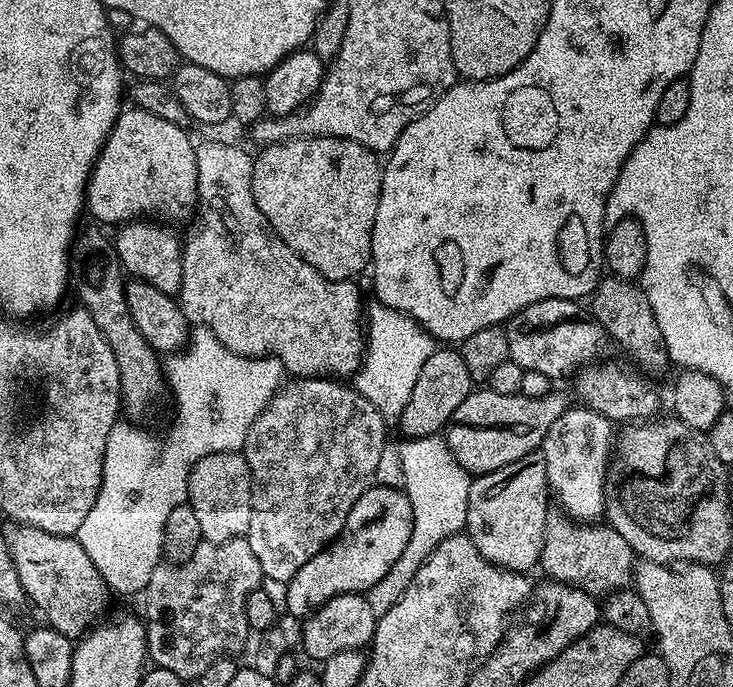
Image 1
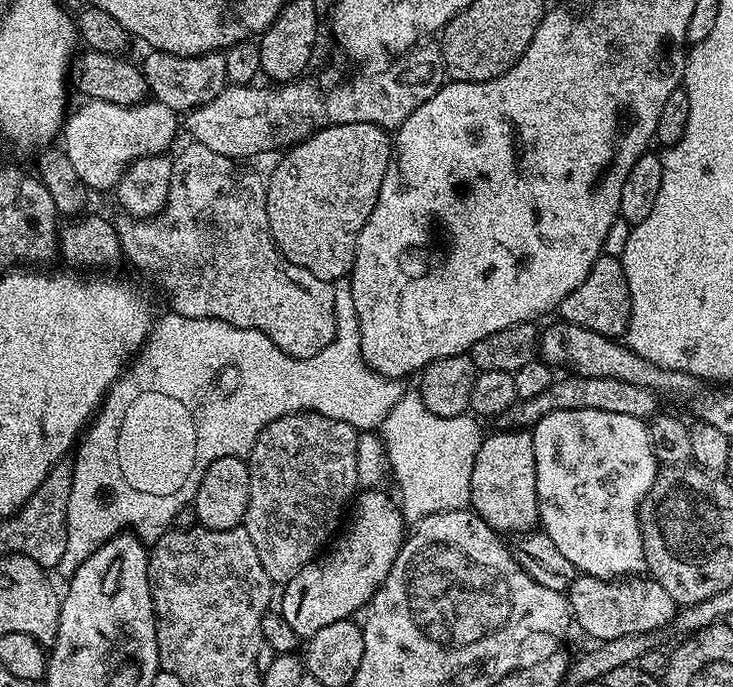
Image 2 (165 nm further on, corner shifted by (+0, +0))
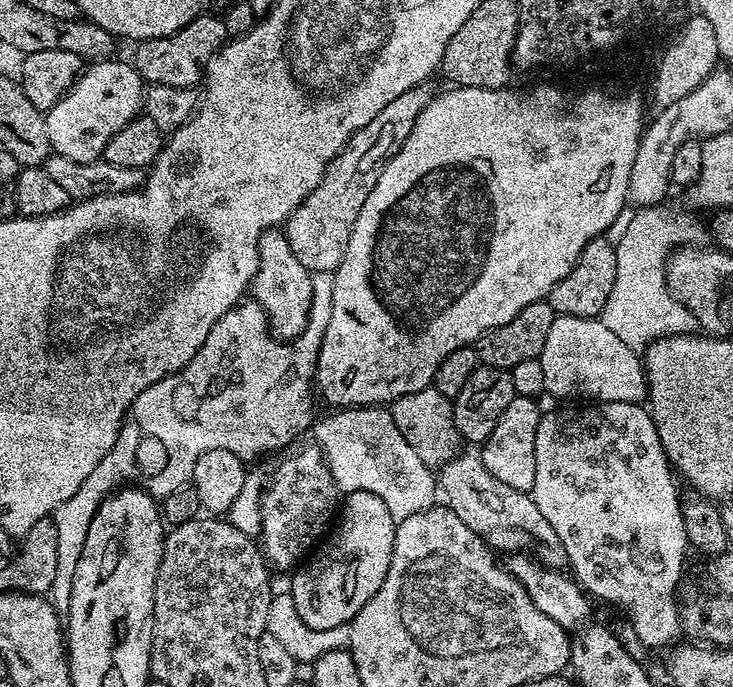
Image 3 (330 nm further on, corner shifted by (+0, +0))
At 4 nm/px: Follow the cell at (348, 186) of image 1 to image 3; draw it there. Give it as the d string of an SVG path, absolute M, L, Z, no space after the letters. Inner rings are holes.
M425 82L414 86L406 90L406 94L394 98L390 106L378 110L378 115L370 118L362 130L352 135L348 145L328 163L312 193L288 215L282 231L288 239L288 249L303 268L311 273L335 273L346 254L346 246L350 242L354 222L358 222L362 205L366 198L370 198L374 182L378 182L378 174L382 174L389 158L406 142L406 138L410 138L410 130L414 130L418 114L432 100L434 89L430 85Z

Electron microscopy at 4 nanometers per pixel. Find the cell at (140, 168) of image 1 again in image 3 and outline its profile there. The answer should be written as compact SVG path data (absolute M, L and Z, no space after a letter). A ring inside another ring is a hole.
M100 58L95 62L89 63L81 71L80 76L74 82L74 86L65 94L58 103L44 113L46 122L46 134L50 138L50 146L53 153L62 158L74 158L74 162L94 162L103 157L106 150L106 142L118 134L137 116L141 115L146 91L146 81L140 76L140 71L135 63L117 58Z

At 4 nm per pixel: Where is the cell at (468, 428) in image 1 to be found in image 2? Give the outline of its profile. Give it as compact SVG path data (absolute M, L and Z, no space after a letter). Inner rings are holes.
M569 374L565 380L557 379L546 390L546 394L538 394L538 398L530 398L513 404L510 410L506 410L502 417L503 423L524 430L533 424L537 424L546 414L554 410L586 410L597 408L598 410L610 410L610 414L630 414L634 418L647 421L657 415L661 397L649 388L639 388L630 382L622 382L618 378L594 378L593 376L579 376Z

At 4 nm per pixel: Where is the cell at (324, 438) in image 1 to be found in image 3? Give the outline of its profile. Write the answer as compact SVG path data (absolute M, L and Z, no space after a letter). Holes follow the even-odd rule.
M316 446L299 448L295 449L297 452L293 456L286 457L277 466L272 481L267 481L263 496L260 497L261 526L258 544L265 561L273 569L295 569L305 559L304 552L311 553L317 547L318 541L325 535L338 512L337 484L331 476L324 453Z

